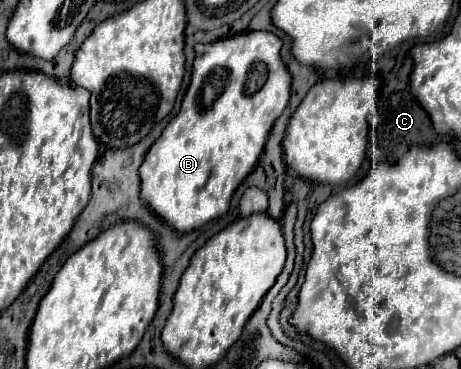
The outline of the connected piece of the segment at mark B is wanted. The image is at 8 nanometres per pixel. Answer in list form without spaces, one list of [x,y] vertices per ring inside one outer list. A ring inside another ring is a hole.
[[[246,31],[246,33],[240,33],[240,35],[234,35],[234,37],[224,37],[224,39],[218,39],[214,43],[208,43],[208,45],[196,45],[194,51],[196,51],[196,59],[194,59],[194,65],[192,65],[192,79],[190,79],[190,87],[184,95],[184,101],[180,105],[180,111],[178,115],[166,125],[166,129],[162,131],[162,135],[156,139],[156,143],[150,147],[150,151],[146,153],[146,159],[140,167],[140,179],[142,179],[142,199],[174,229],[178,229],[180,233],[188,233],[188,231],[194,231],[202,225],[206,225],[208,221],[212,219],[218,219],[220,215],[224,215],[228,211],[228,203],[232,199],[232,193],[236,191],[236,187],[244,181],[244,177],[254,169],[254,165],[258,163],[258,157],[264,149],[264,143],[268,139],[268,133],[274,125],[274,121],[280,117],[280,113],[284,111],[284,107],[288,105],[288,99],[290,99],[290,73],[286,69],[286,65],[282,63],[282,57],[280,57],[280,39],[268,31]]]

